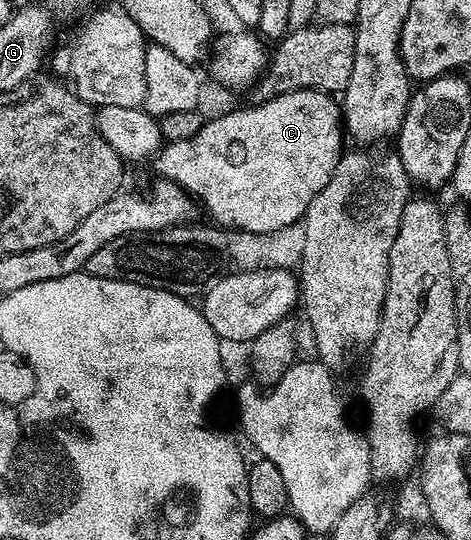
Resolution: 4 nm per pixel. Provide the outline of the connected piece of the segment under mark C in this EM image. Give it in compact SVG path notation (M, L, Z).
M298 89L289 91L285 95L277 95L268 101L248 104L248 109L235 109L232 113L223 113L220 117L204 120L201 131L193 135L193 139L181 139L164 144L154 158L153 164L159 172L160 178L168 181L176 181L183 189L184 193L195 198L196 202L212 217L210 220L216 226L222 227L227 231L239 230L241 232L271 232L281 231L283 227L289 227L290 224L302 222L307 214L307 208L312 199L319 194L321 187L329 183L333 171L337 167L340 157L345 152L343 146L343 137L345 141L345 126L341 120L341 105L338 100L330 93L323 93L320 89Z

